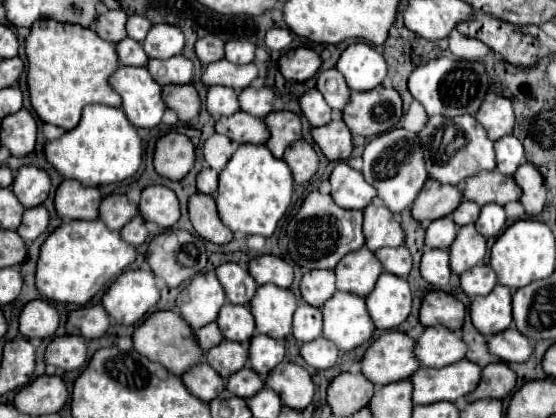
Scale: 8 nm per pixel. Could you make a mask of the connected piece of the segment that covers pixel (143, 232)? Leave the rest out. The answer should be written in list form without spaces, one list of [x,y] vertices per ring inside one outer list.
[[[141,215],[133,217],[133,221],[129,221],[129,225],[125,225],[125,229],[121,229],[121,235],[129,245],[139,247],[149,235],[149,231],[145,227],[145,219]]]

